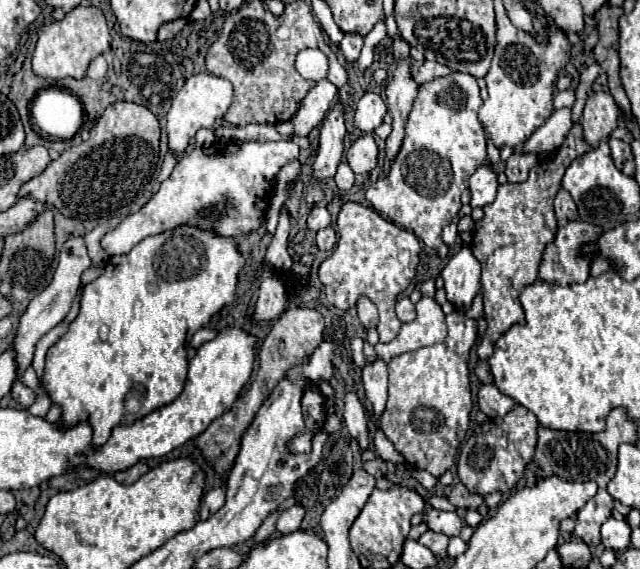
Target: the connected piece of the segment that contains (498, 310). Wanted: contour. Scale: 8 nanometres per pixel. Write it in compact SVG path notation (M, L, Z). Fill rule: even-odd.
M573 125L563 145L557 149L557 153L545 163L539 165L541 169L531 169L529 179L523 185L499 185L497 197L491 205L483 207L485 217L475 222L472 231L471 251L475 259L481 263L481 293L483 293L483 305L485 305L485 321L487 331L483 335L481 345L477 347L477 357L481 361L487 361L493 353L493 343L499 339L511 325L523 323L523 307L519 303L519 293L537 281L539 263L543 257L543 249L547 243L555 239L557 233L557 219L553 213L553 199L557 191L561 189L561 179L565 169L571 165L575 157L581 157L591 151L591 145L583 139L581 125Z

